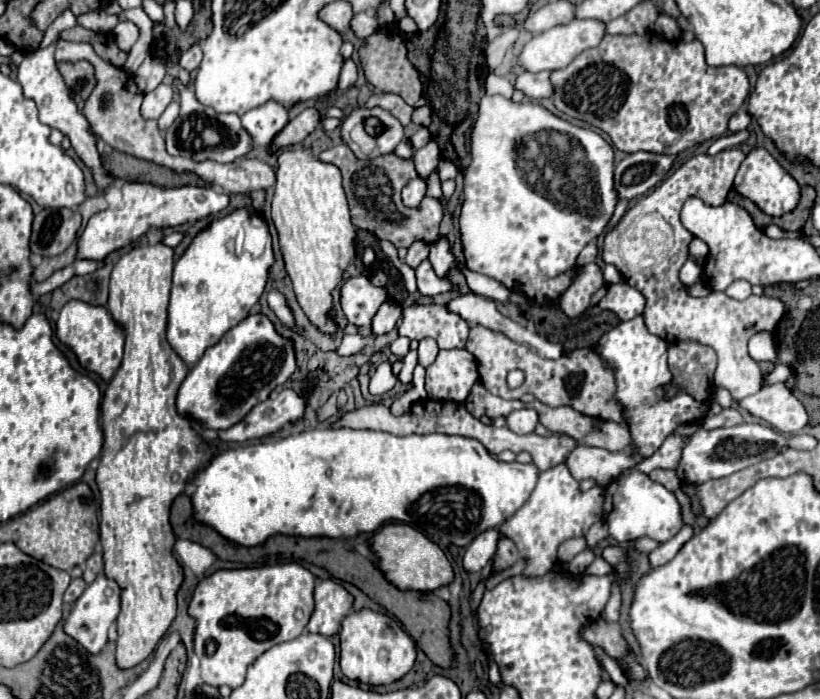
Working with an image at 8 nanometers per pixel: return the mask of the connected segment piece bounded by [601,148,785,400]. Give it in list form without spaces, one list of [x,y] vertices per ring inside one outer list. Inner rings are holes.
[[[729,148],[715,156],[697,154],[689,158],[681,168],[677,168],[657,188],[645,194],[643,200],[625,212],[619,224],[605,234],[601,252],[603,262],[613,264],[623,280],[645,296],[647,304],[643,314],[651,334],[661,336],[667,342],[697,340],[717,352],[719,362],[715,370],[715,386],[727,388],[735,400],[747,398],[761,390],[761,368],[749,356],[747,344],[751,336],[759,332],[771,332],[779,324],[785,306],[777,298],[753,294],[741,302],[729,298],[725,292],[711,292],[703,298],[691,296],[687,286],[679,280],[679,270],[689,258],[687,248],[693,236],[683,228],[679,212],[683,202],[691,196],[703,198],[709,206],[719,206],[725,202],[743,160],[745,152],[739,148]]]

